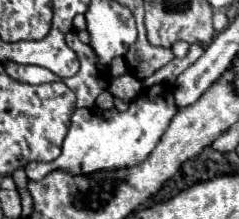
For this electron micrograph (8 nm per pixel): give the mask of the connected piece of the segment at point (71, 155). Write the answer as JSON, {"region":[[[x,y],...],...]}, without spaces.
{"region":[[[159,84],[143,90],[123,112],[77,108],[71,116],[61,156],[53,162],[29,162],[25,166],[27,176],[31,180],[41,180],[53,170],[65,170],[69,174],[95,174],[97,170],[137,166],[153,152],[177,110],[179,108],[173,100],[173,88],[169,84]]]}

